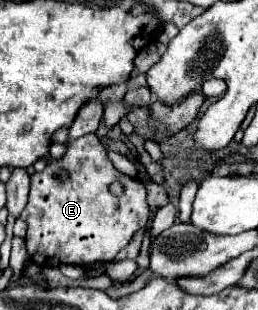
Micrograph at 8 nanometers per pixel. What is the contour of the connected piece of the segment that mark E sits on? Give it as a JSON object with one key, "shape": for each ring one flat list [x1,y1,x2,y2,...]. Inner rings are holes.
{"shape":[[95,133,83,135,73,141,61,161,51,161,43,171,31,177,29,201,21,213,27,223,27,253,39,267,59,265,91,265,97,261,109,263,131,241,131,237,147,225,145,187,123,173,119,173,107,157],[65,171,67,179,61,181,59,173],[119,181,123,195,113,195,109,185]]}

